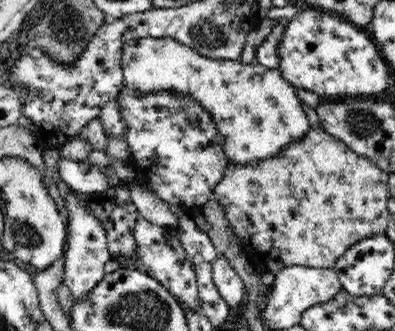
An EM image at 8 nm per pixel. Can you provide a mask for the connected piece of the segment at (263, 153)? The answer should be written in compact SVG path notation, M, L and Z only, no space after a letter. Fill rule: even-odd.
M139 38L139 40L129 40L123 46L121 52L121 76L123 76L123 86L135 94L135 96L145 96L151 92L179 92L179 96L191 96L191 100L197 100L213 118L217 124L217 130L223 138L223 150L227 152L227 168L233 164L253 164L257 160L267 160L281 156L283 150L297 140L303 140L307 132L311 130L309 116L305 112L305 104L299 100L299 92L283 80L279 68L271 70L263 64L257 62L217 62L211 58L203 58L189 46L183 46L175 40L163 40L163 38Z

